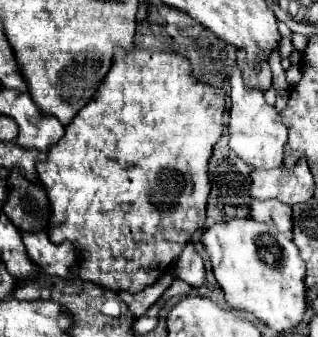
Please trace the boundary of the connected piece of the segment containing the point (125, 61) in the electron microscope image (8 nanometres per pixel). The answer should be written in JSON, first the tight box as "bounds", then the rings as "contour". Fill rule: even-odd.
{"bounds":[36,49,224,293],"contour":[[[116,49],[114,51],[114,63],[112,63],[106,79],[102,81],[98,95],[82,111],[78,111],[78,115],[66,127],[64,137],[48,149],[46,161],[36,165],[40,183],[46,187],[50,207],[54,211],[54,219],[50,221],[48,235],[54,243],[70,241],[82,251],[82,263],[78,267],[80,279],[100,283],[102,287],[112,289],[112,291],[140,293],[142,289],[154,285],[166,271],[172,269],[172,265],[180,257],[184,245],[190,241],[192,233],[198,229],[204,229],[206,205],[208,205],[208,193],[210,193],[208,159],[212,155],[214,143],[222,137],[222,129],[224,129],[224,91],[196,81],[192,77],[192,65],[184,55],[152,53],[152,51],[144,51],[144,49],[132,49],[132,51]]]}

